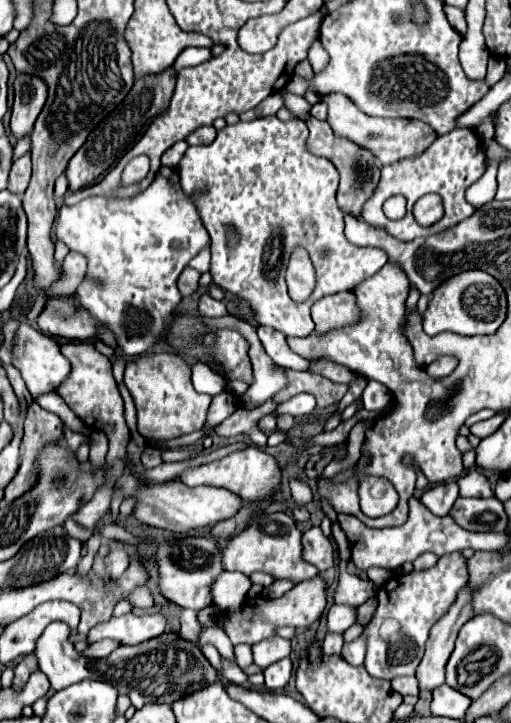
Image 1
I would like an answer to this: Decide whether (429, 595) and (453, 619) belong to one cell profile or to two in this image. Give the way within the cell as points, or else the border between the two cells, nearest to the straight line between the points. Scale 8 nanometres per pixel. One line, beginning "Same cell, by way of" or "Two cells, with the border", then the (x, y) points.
Two cells, with the border (415, 675), (425, 654), (425, 645), (428, 641), (430, 630), (448, 612), (450, 606), (456, 602), (460, 590), (467, 585)

